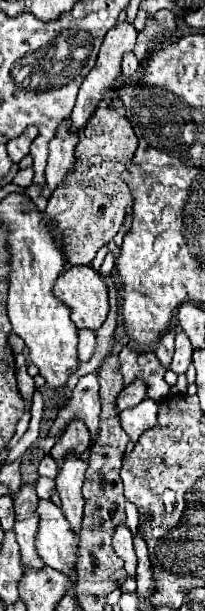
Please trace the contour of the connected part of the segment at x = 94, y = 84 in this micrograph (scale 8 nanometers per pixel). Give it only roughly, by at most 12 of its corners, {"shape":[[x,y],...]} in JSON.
{"shape":[[118,22],[84,78],[70,130],[80,132],[122,74],[138,30]]}

